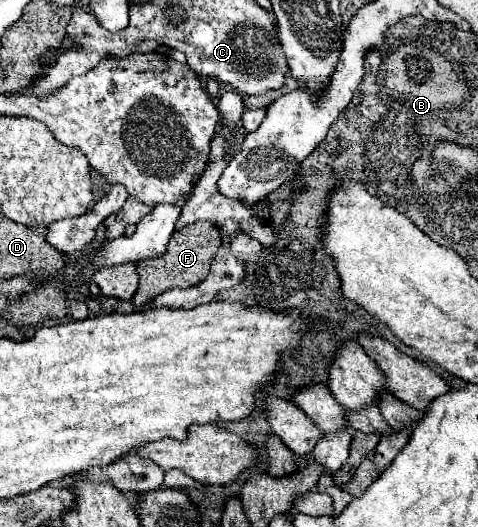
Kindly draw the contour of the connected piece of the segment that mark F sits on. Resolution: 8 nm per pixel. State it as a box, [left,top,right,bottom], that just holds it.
[133,221,221,309]

